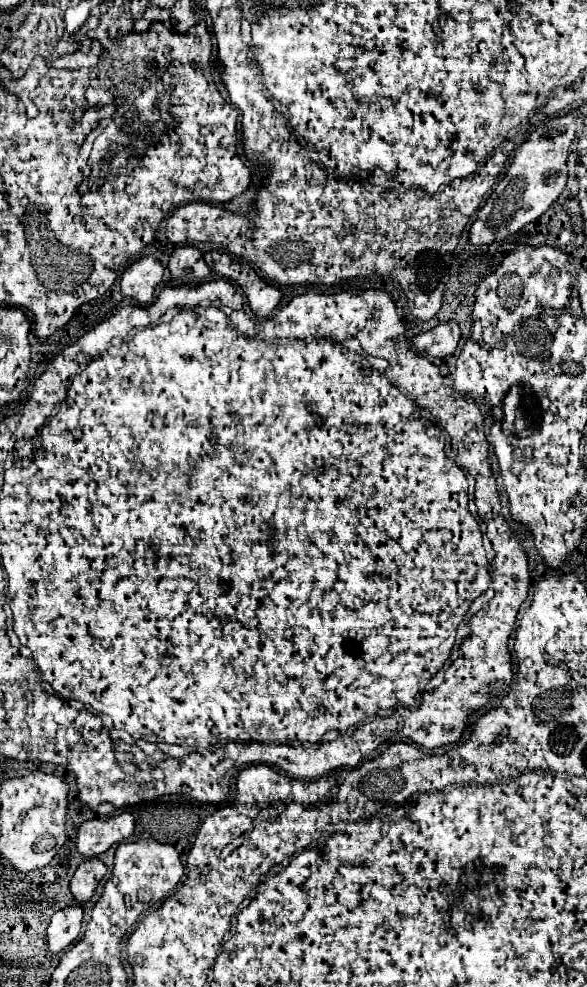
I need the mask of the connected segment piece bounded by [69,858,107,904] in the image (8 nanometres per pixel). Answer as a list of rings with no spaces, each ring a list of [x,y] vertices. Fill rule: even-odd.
[[[89,858],[89,860],[81,862],[77,866],[75,876],[71,880],[71,886],[69,886],[71,894],[75,896],[75,900],[81,902],[81,904],[87,902],[93,896],[97,884],[105,876],[105,872],[107,872],[105,864],[99,862],[99,860],[95,860],[95,858]]]

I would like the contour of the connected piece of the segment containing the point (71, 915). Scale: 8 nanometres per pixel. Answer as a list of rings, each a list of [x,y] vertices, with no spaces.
[[[69,906],[53,914],[47,926],[47,942],[53,956],[65,950],[79,936],[81,922],[83,922],[81,906]]]

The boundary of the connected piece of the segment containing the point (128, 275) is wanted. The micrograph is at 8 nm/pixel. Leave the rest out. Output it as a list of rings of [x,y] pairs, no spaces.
[[[145,256],[135,260],[121,276],[121,294],[125,298],[133,298],[139,304],[149,304],[153,300],[153,292],[163,278],[163,266],[159,260]]]

